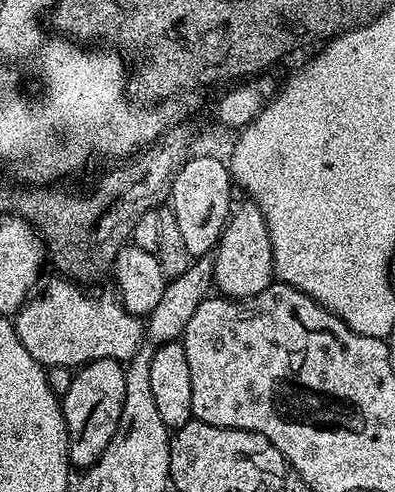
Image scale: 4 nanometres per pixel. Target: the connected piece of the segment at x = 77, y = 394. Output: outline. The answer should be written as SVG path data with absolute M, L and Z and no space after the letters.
M112 359L91 361L73 372L72 381L62 393L64 422L68 432L68 459L77 470L88 469L106 451L118 423L122 419L122 403L126 403L125 366Z

